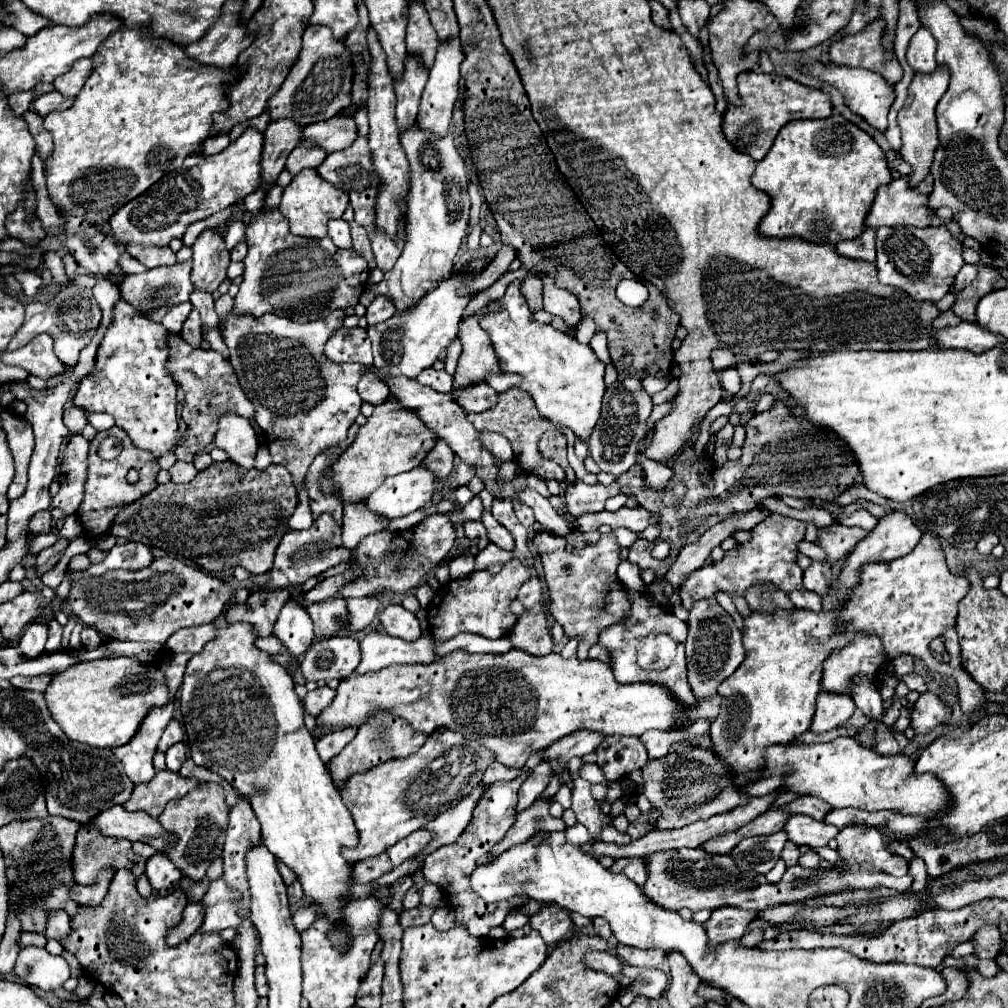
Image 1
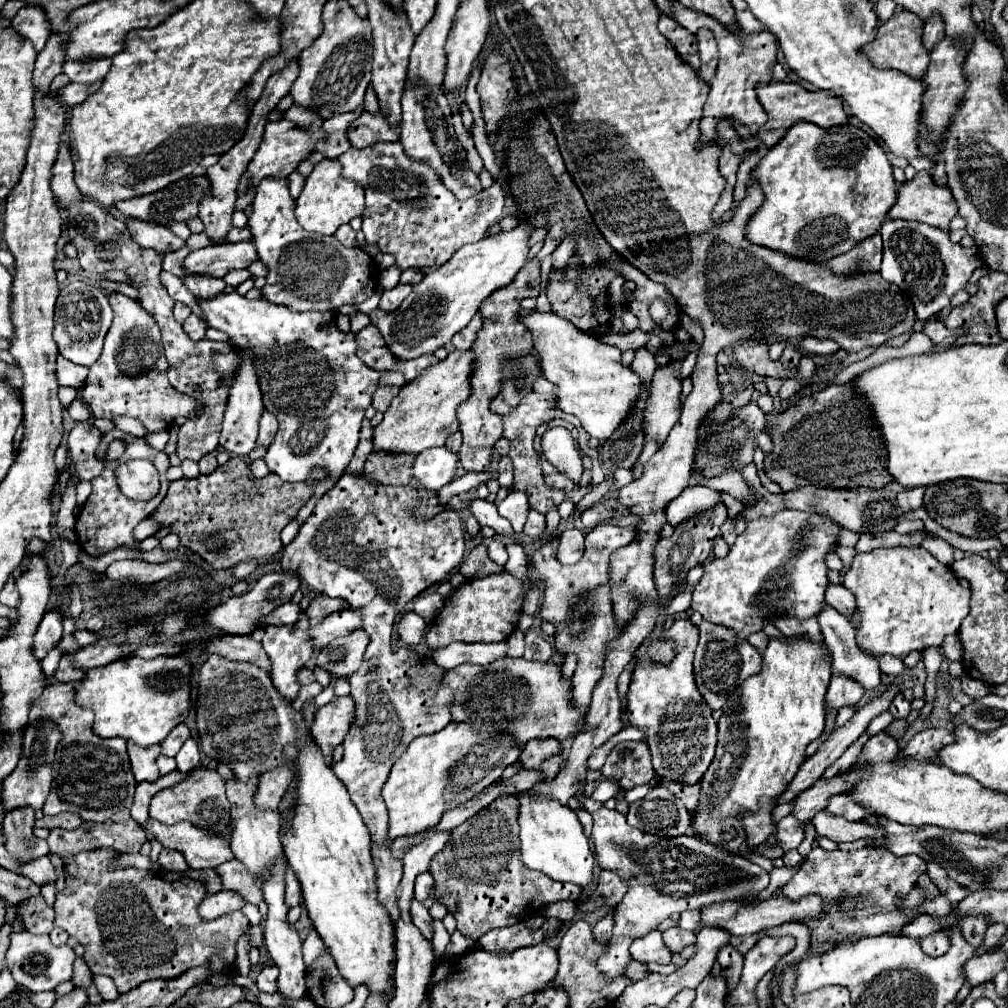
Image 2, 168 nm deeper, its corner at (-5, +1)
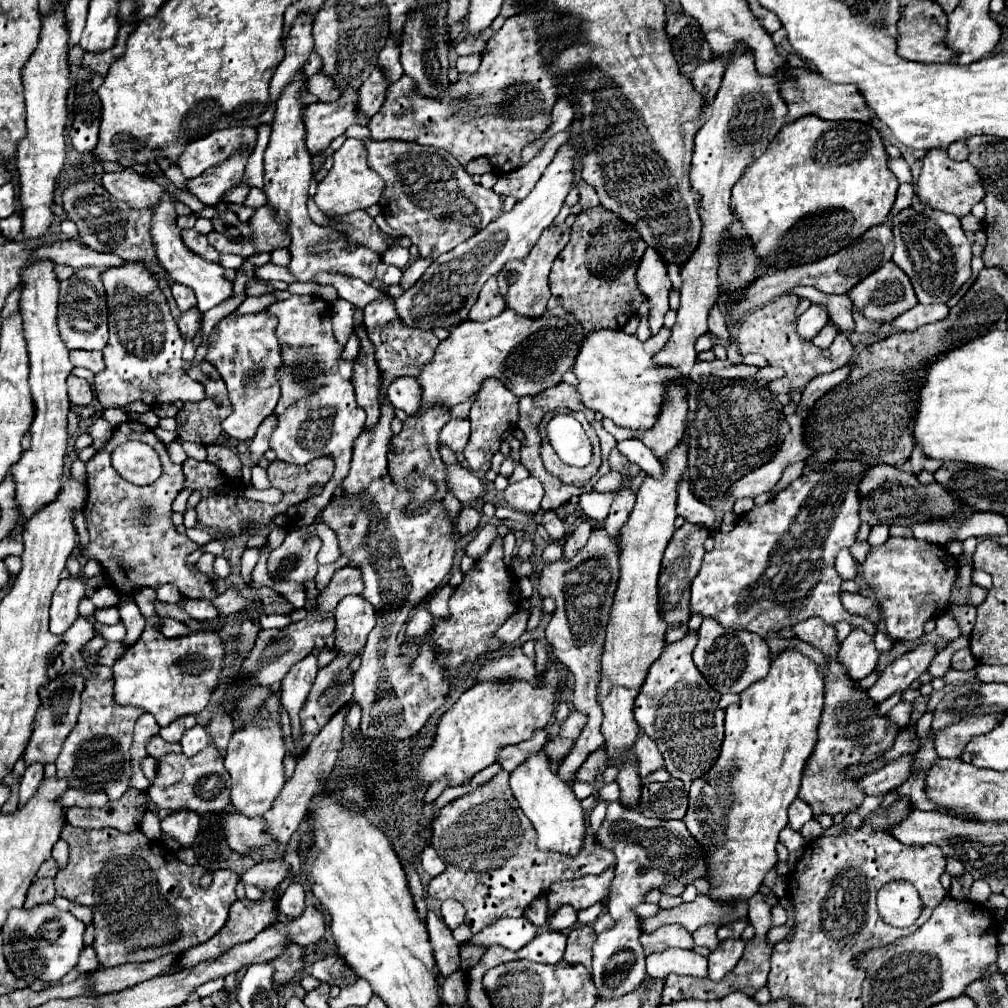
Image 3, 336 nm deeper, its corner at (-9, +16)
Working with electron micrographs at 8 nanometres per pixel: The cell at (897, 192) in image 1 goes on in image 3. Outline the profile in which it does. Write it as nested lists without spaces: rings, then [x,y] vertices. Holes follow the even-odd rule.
[[[931,150],[925,160],[923,160],[923,168],[921,168],[921,176],[919,176],[919,182],[915,186],[917,190],[917,196],[921,202],[929,204],[931,208],[935,210],[943,210],[943,212],[949,212],[949,214],[955,214],[955,216],[965,216],[971,212],[971,208],[983,200],[985,196],[985,188],[981,186],[981,180],[979,180],[979,174],[975,170],[973,164],[969,164],[967,160],[963,162],[957,162],[957,160],[951,160],[947,156],[945,150]]]

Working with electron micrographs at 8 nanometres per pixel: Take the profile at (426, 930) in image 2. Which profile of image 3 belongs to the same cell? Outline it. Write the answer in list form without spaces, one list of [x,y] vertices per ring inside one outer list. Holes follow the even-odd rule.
[[[427,912],[427,930],[429,930],[431,944],[435,948],[435,958],[437,958],[441,976],[447,978],[461,968],[459,944],[455,942],[447,924],[441,918],[437,918],[435,912]]]

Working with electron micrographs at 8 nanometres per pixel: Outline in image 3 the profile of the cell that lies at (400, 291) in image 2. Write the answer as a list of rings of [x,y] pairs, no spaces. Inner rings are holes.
[[[417,258],[417,260],[413,260],[413,262],[403,270],[401,286],[403,286],[405,290],[409,290],[409,288],[423,276],[423,272],[431,266],[431,262],[433,262],[433,258]]]

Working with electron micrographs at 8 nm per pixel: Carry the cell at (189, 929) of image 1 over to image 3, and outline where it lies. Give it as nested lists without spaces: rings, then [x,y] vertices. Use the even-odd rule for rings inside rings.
[[[263,860],[263,864],[257,864],[245,872],[241,876],[241,882],[255,884],[261,890],[275,890],[289,874],[291,866],[285,864],[283,860],[271,860],[271,862]]]

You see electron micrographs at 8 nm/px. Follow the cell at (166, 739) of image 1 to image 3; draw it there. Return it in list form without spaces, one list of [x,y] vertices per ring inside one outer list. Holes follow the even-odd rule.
[[[181,716],[173,724],[161,728],[159,736],[163,740],[167,740],[167,742],[179,742],[181,736],[183,736],[183,732],[189,730],[189,728],[193,728],[193,726],[195,726],[195,716]]]

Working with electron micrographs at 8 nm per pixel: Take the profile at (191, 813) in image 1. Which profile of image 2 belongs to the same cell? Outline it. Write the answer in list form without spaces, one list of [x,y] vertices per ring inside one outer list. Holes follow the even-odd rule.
[[[199,767],[189,775],[189,779],[173,785],[169,789],[159,791],[151,799],[149,817],[157,819],[165,825],[175,825],[179,821],[189,821],[189,823],[193,823],[195,827],[199,827],[203,831],[209,831],[213,835],[221,835],[229,827],[229,821],[231,821],[229,809],[231,809],[231,805],[227,803],[223,777],[215,769]]]

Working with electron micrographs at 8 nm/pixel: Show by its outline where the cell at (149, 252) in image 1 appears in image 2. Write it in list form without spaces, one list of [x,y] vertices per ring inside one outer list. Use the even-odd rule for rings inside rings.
[[[129,219],[125,223],[127,223],[127,229],[131,233],[131,239],[141,247],[155,249],[159,253],[171,253],[171,251],[177,251],[177,249],[181,249],[185,245],[183,239],[175,237],[163,225],[145,223],[145,221],[137,221],[137,219]]]

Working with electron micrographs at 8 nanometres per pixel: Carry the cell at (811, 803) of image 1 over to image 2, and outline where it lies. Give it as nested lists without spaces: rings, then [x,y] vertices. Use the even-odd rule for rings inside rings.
[[[833,795],[825,807],[825,811],[829,811],[835,817],[845,817],[849,821],[861,821],[863,817],[871,815],[871,811],[863,809],[861,805],[857,805],[849,795]]]

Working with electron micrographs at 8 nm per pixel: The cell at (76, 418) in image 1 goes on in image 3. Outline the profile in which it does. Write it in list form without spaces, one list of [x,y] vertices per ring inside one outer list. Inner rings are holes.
[[[73,374],[67,378],[67,392],[69,392],[69,402],[75,406],[89,406],[93,402],[91,384]]]

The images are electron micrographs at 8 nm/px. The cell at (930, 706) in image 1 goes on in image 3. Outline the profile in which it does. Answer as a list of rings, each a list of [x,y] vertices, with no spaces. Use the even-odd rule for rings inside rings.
[[[947,610],[943,616],[939,616],[939,620],[937,620],[937,628],[935,628],[935,630],[937,630],[939,636],[947,638],[949,642],[961,636],[961,630],[959,630],[957,620],[955,620],[955,616],[953,616],[951,610]]]

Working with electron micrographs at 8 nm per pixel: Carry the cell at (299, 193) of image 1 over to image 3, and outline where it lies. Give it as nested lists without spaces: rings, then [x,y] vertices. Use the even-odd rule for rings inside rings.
[[[347,138],[345,144],[333,154],[333,158],[335,158],[335,164],[325,176],[325,180],[319,182],[317,194],[313,198],[319,210],[325,214],[349,214],[353,210],[365,210],[377,204],[383,194],[383,178],[379,178],[379,174],[369,168],[365,142]]]

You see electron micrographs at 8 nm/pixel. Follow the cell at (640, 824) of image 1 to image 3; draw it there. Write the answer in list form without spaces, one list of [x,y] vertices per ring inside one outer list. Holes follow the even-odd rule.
[[[671,778],[669,782],[651,782],[643,786],[639,812],[647,818],[673,820],[683,818],[687,812],[687,790],[681,780]]]

